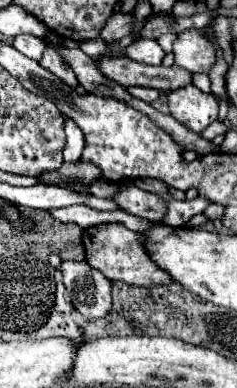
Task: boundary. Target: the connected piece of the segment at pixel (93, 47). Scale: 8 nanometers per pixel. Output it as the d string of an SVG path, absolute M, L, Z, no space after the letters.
M98 37L98 39L90 39L90 41L82 41L82 43L80 43L80 49L82 49L86 55L90 55L90 57L96 59L100 53L106 51L104 45L106 45L106 43Z

